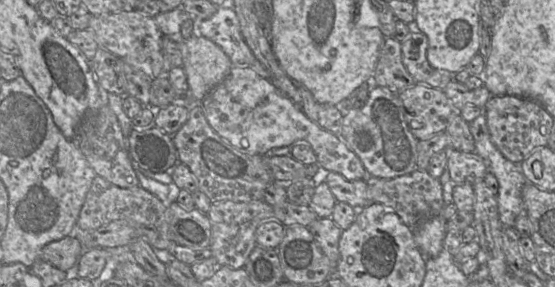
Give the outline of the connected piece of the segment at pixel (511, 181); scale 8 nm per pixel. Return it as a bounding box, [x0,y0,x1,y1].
[469,112,527,227]

